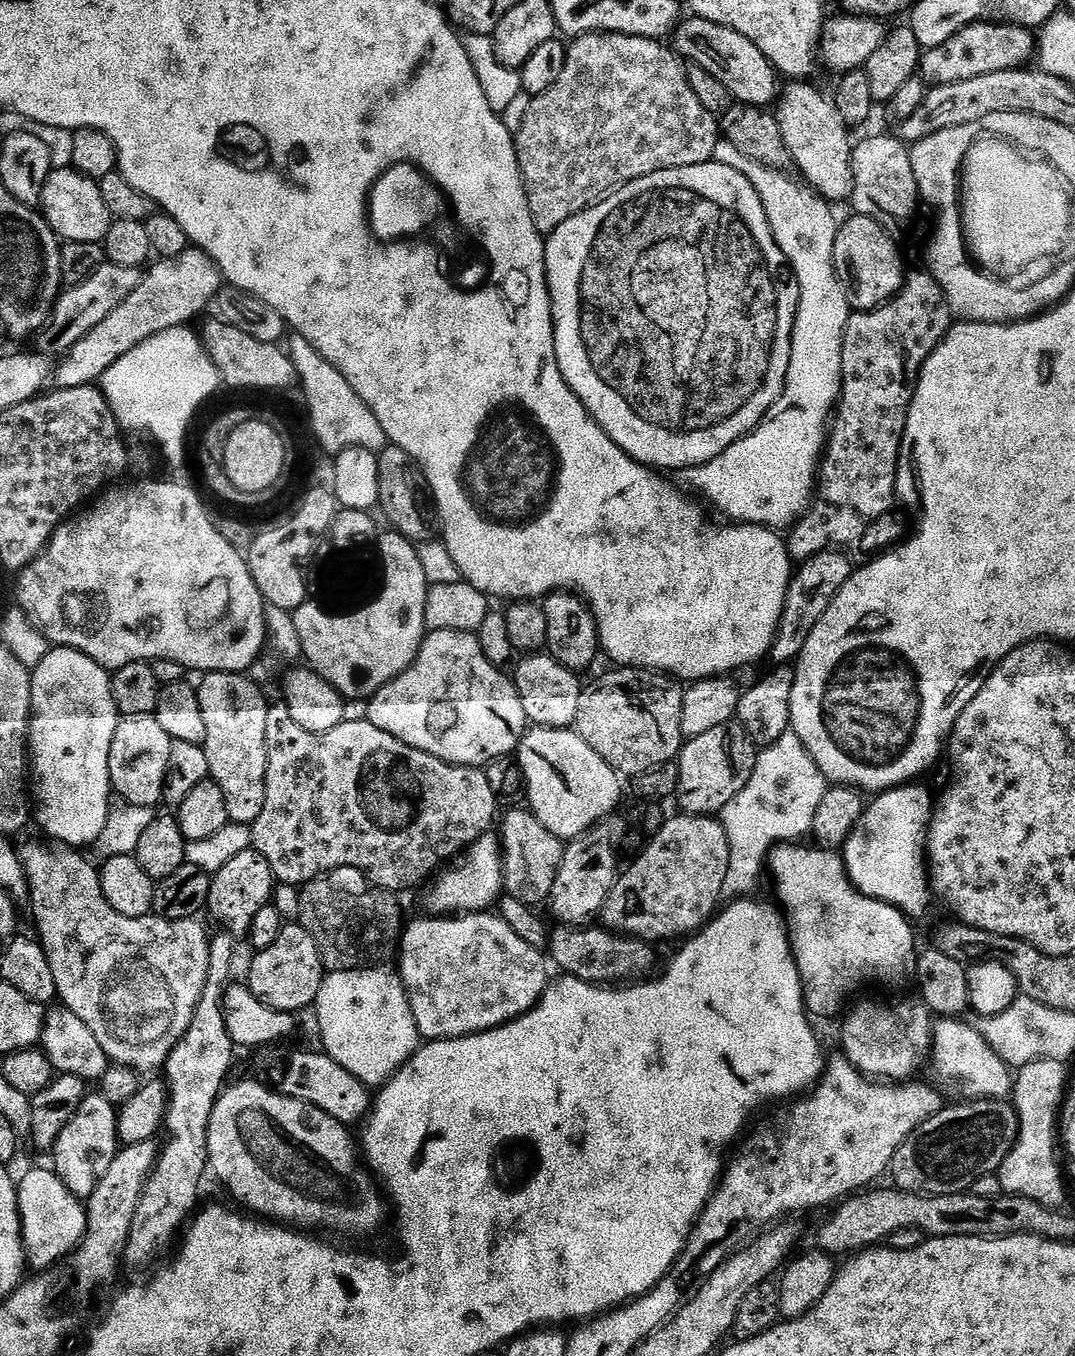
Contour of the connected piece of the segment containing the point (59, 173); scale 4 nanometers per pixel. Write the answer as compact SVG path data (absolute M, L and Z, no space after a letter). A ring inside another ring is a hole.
M71 166L57 167L49 174L39 207L44 219L61 241L101 243L113 221L112 215L106 210L106 202L102 202L99 183Z

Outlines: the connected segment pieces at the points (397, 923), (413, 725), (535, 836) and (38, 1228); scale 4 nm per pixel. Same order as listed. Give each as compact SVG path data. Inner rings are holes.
M321 878L318 880L312 880L308 884L303 885L302 891L300 893L300 919L299 924L310 934L310 938L314 938L314 946L318 946L318 954L322 958L325 969L328 972L345 972L346 970L363 970L364 968L379 968L381 966L387 965L388 959L395 957L398 952L398 945L400 942L400 934L406 923L406 917L400 913L400 904L398 901L397 893L386 892L382 888L373 887L372 892L364 892L356 896L352 896L348 892L342 892L340 889L335 888L332 884L327 884L327 879Z
M458 630L428 632L414 663L390 685L390 731L394 738L406 742L406 746L414 746L414 750L434 754L434 758L447 764L465 764L467 768L483 766L494 758L513 755L519 749L530 721L526 718L526 710L522 710L515 683L504 675L501 669L488 661L486 654L482 654L482 646L473 633Z
M535 822L529 824L506 824L502 828L502 855L499 867L502 888L517 904L537 906L551 897L554 878L558 878L558 866L562 866L562 854L566 847L546 826Z
M36 1168L19 1177L16 1204L20 1207L20 1235L24 1238L24 1255L29 1269L52 1270L59 1260L73 1255L88 1229L85 1205L56 1175L55 1171Z

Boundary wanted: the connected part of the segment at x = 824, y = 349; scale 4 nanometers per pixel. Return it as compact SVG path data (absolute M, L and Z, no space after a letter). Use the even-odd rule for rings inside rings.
M721 139L716 145L712 160L725 164L745 176L758 190L758 198L766 210L770 230L782 250L782 254L792 267L800 287L800 305L796 311L796 325L792 331L792 353L790 366L786 374L784 389L780 397L770 406L770 410L760 420L755 430L736 440L718 458L700 464L697 468L683 469L684 484L701 492L714 507L729 516L729 521L741 524L758 524L762 528L773 530L787 529L796 523L808 510L814 496L814 481L818 476L818 461L826 444L826 425L833 415L836 401L840 399L840 375L842 374L842 342L846 322L850 315L848 299L844 287L836 279L834 266L834 238L838 219L832 208L816 192L811 192L799 179L791 180L779 167L763 164L754 158L748 158L729 140Z

